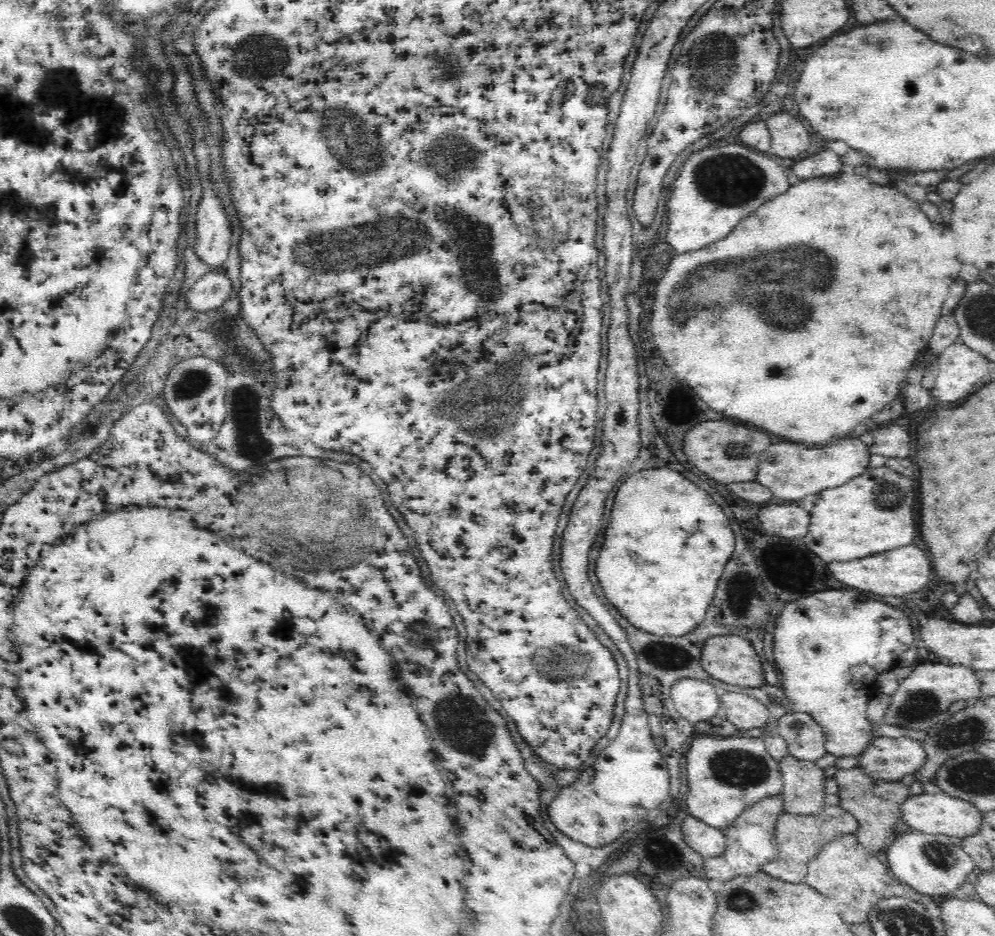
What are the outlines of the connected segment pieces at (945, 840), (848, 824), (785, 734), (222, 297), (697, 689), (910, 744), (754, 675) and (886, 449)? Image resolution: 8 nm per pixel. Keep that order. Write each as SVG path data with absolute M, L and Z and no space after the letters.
M909 830L894 836L887 847L886 854L893 879L934 898L951 897L952 892L961 888L961 884L975 868L975 862L959 841L946 835Z
M825 804L816 814L812 815L793 815L783 812L777 817L775 826L776 846L779 854L774 860L764 864L760 870L787 883L803 882L808 862L818 854L824 844L838 838L838 836L854 834L856 828L856 819L840 805Z
M795 711L778 719L778 732L788 745L788 754L798 760L816 762L823 754L824 733L812 715Z
M213 269L192 284L190 294L186 294L184 300L188 302L186 306L190 311L205 313L222 306L228 300L230 290L230 279Z
M684 677L672 685L670 692L680 716L692 724L713 718L720 708L720 695L705 680Z
M876 738L861 752L857 766L874 779L900 781L924 761L922 743L910 738Z
M718 636L703 646L701 664L710 676L728 684L758 688L764 682L760 658L746 638Z
M886 426L872 432L874 445L869 448L871 455L881 455L887 458L908 458L910 456L910 436L908 432L898 426Z

